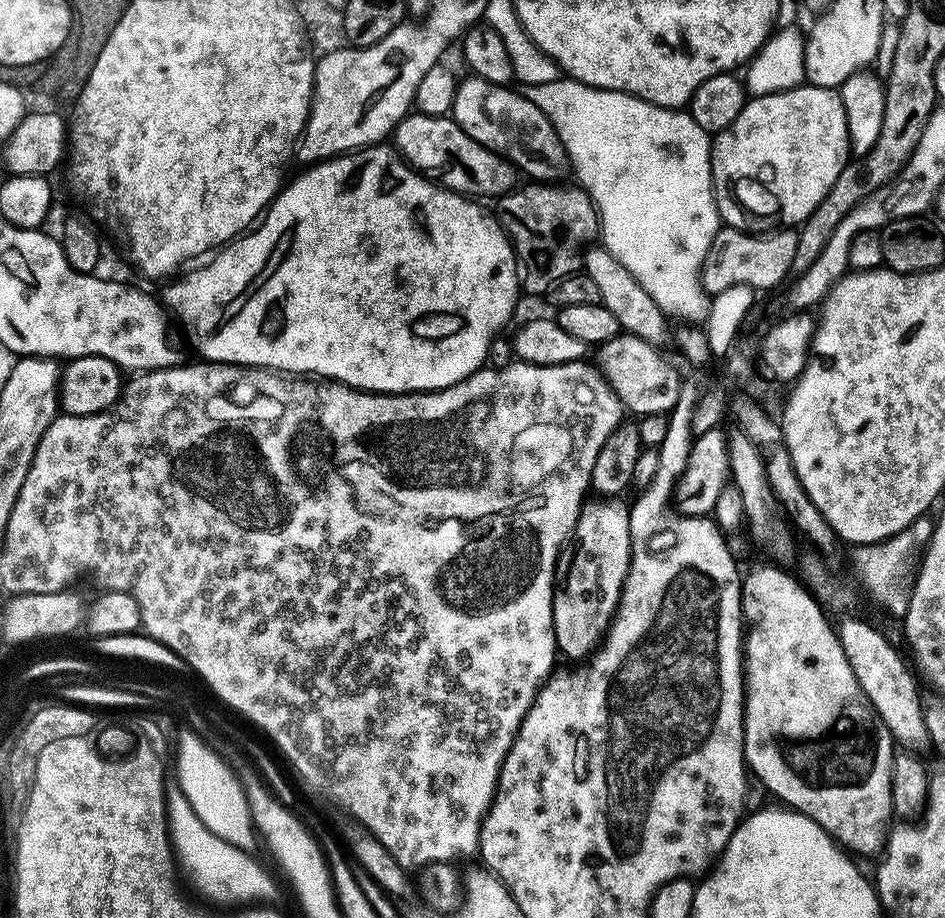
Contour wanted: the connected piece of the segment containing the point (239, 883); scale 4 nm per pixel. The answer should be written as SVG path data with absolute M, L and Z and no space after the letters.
M172 786L167 789L166 803L168 805L168 827L172 837L172 847L178 857L179 863L188 867L188 872L192 875L192 880L197 888L206 896L214 900L244 900L240 902L256 902L259 896L272 896L276 888L272 885L270 877L264 873L264 868L255 860L254 855L249 854L240 848L236 848L228 841L224 841L218 834L212 833L201 818L190 806L186 794L179 786Z

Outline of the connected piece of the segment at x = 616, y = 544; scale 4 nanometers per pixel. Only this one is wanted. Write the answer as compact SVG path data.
M620 498L592 499L581 507L580 516L576 519L574 540L577 540L577 544L573 543L556 565L556 582L552 593L552 626L556 634L556 647L561 657L569 656L572 660L591 657L600 648L612 627L616 609L620 607L620 596L624 593L628 568L632 564L629 505L624 505Z

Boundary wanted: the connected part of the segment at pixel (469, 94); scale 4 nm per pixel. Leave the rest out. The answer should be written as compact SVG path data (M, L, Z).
M475 74L469 75L469 77L469 80L461 79L457 83L454 106L450 113L451 119L455 120L458 126L462 126L462 130L466 130L466 134L470 134L470 138L474 138L474 142L486 146L491 152L496 152L504 159L509 160L523 175L525 172L526 175L533 176L533 181L563 181L560 179L567 172L569 175L570 161L554 126L546 118L546 114L542 114L542 110L538 110L538 106L534 106L534 102L530 102L519 91L511 92L511 87L503 84L491 84L490 81Z

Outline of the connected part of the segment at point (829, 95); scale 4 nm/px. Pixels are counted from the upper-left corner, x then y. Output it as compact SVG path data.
M801 86L769 96L752 96L738 118L715 133L710 143L712 181L724 182L714 192L716 208L724 222L732 220L726 183L731 176L760 175L765 183L770 183L776 196L782 196L787 217L799 226L814 214L818 202L830 194L830 186L838 182L838 174L850 162L846 110L835 88Z

